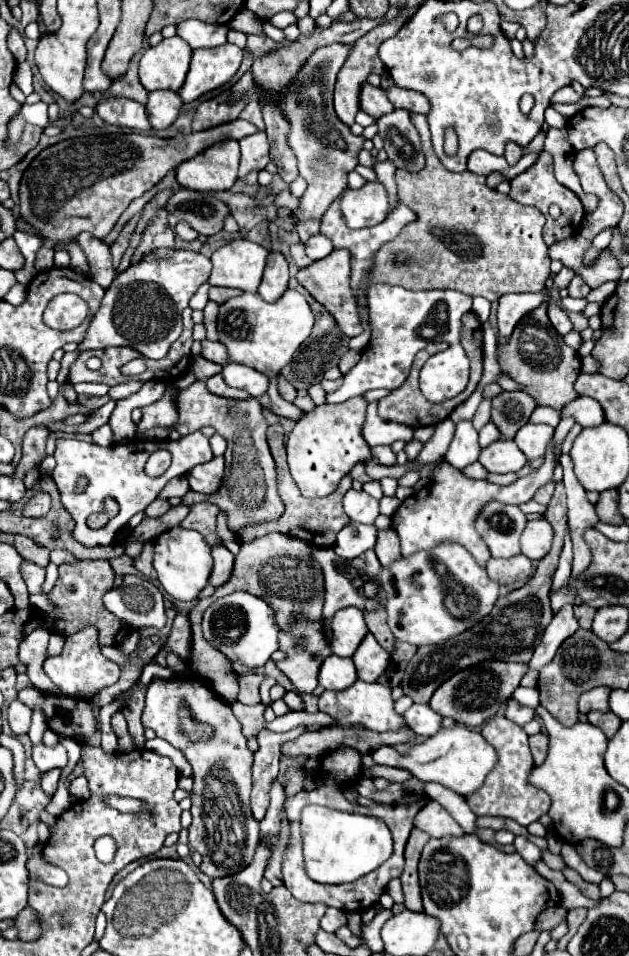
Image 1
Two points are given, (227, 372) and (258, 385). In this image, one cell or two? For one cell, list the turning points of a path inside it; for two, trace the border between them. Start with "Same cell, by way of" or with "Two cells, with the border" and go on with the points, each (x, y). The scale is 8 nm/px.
Same cell, by way of (245, 378)

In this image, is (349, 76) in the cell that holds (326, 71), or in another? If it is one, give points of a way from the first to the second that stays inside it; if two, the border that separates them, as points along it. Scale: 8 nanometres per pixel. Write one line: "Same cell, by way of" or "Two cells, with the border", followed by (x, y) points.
Two cells, with the border (350, 128), (344, 125), (335, 114), (333, 92), (338, 73), (350, 54), (351, 46)

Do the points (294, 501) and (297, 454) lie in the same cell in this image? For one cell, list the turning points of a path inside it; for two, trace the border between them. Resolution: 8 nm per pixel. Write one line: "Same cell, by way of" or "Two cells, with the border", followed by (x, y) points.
Two cells, with the border (285, 443), (287, 462), (292, 479), (296, 482), (300, 493), (304, 497), (327, 497), (336, 490), (342, 477), (349, 474)

